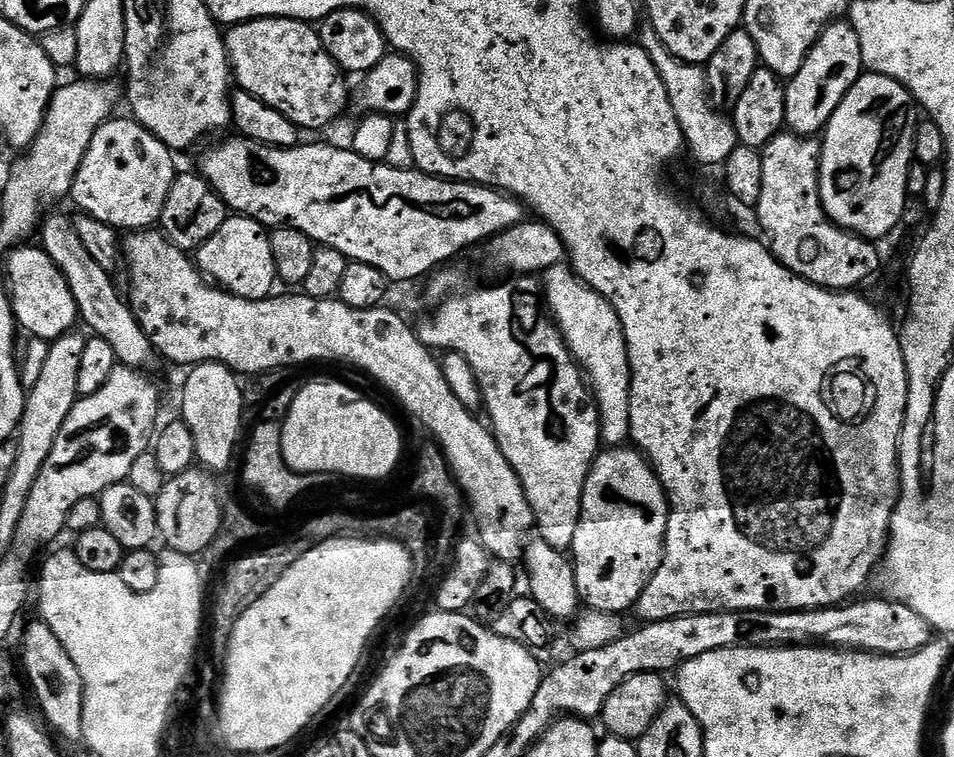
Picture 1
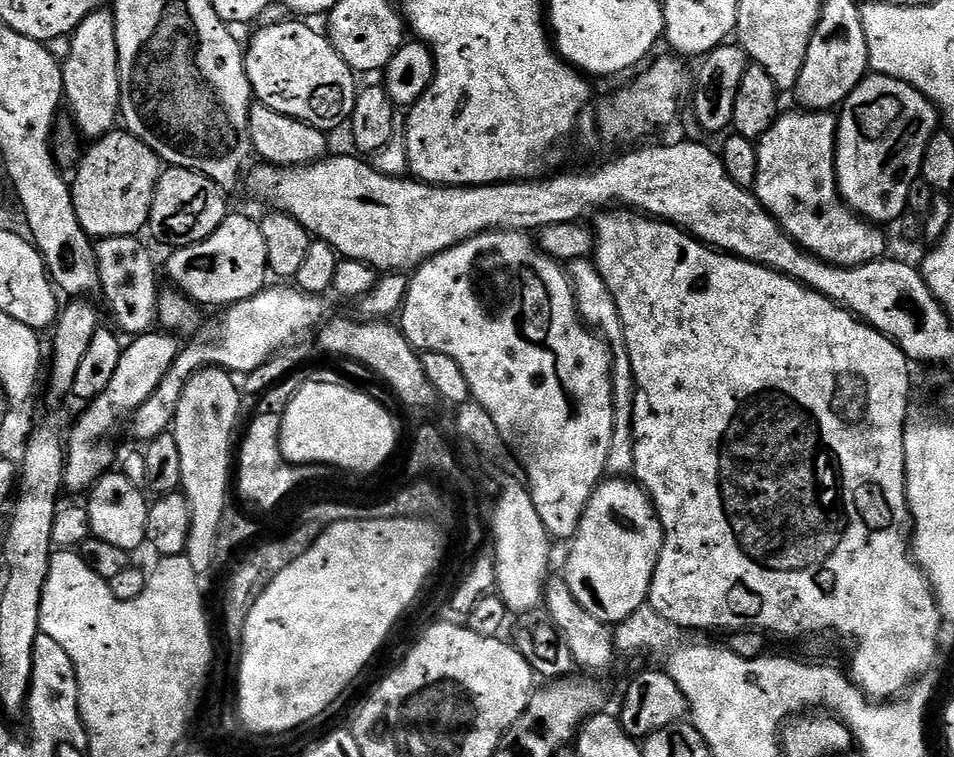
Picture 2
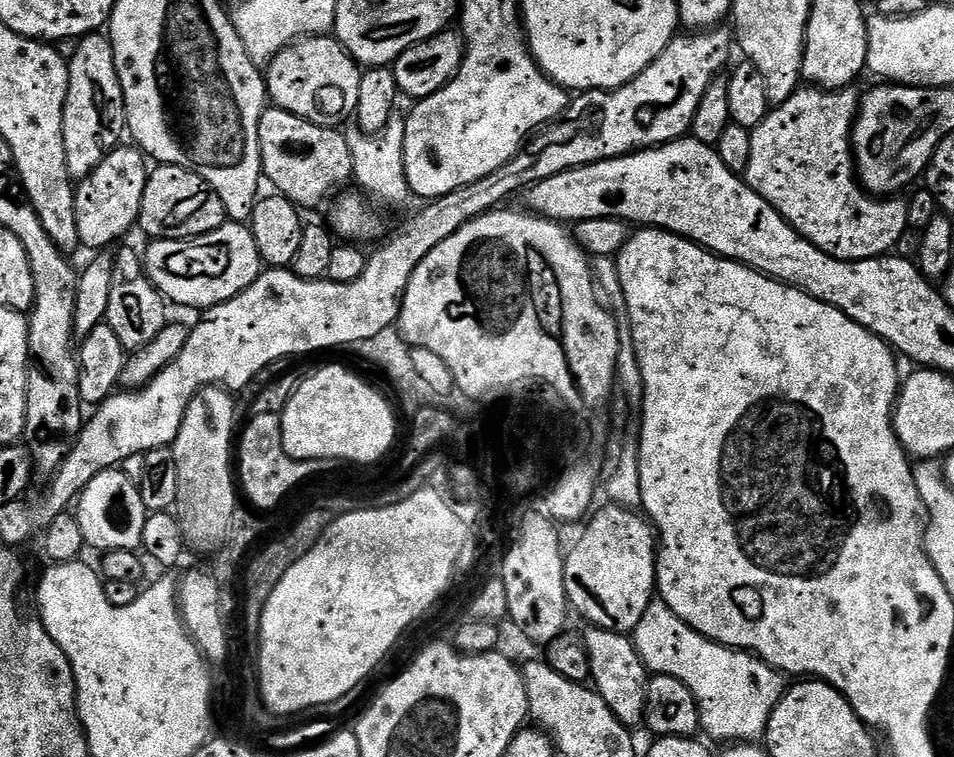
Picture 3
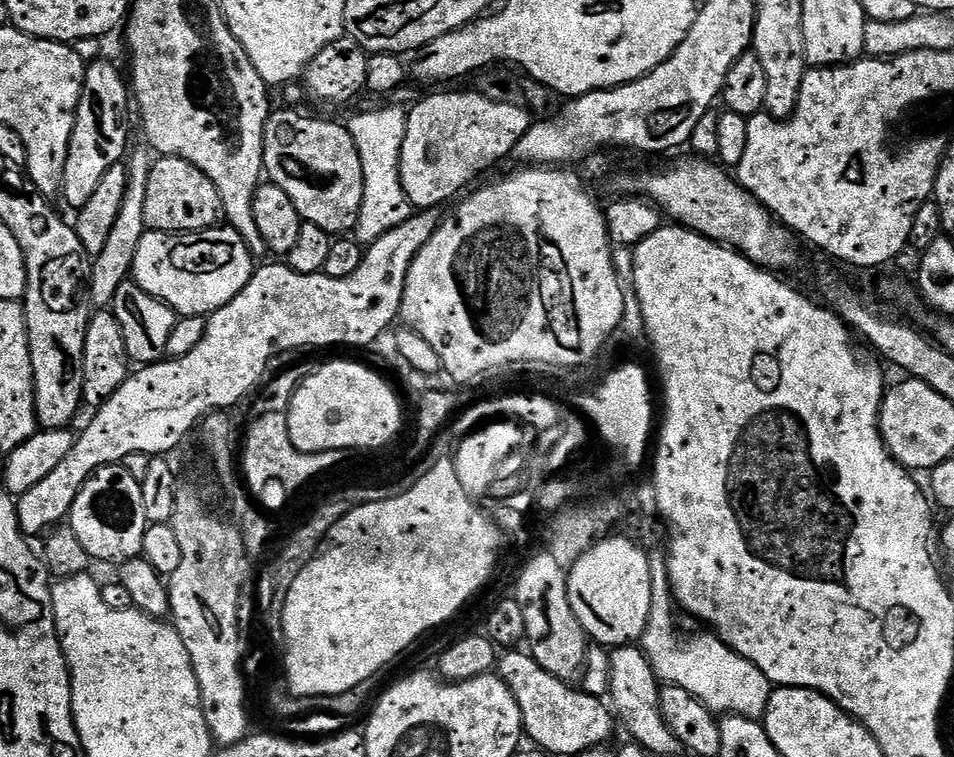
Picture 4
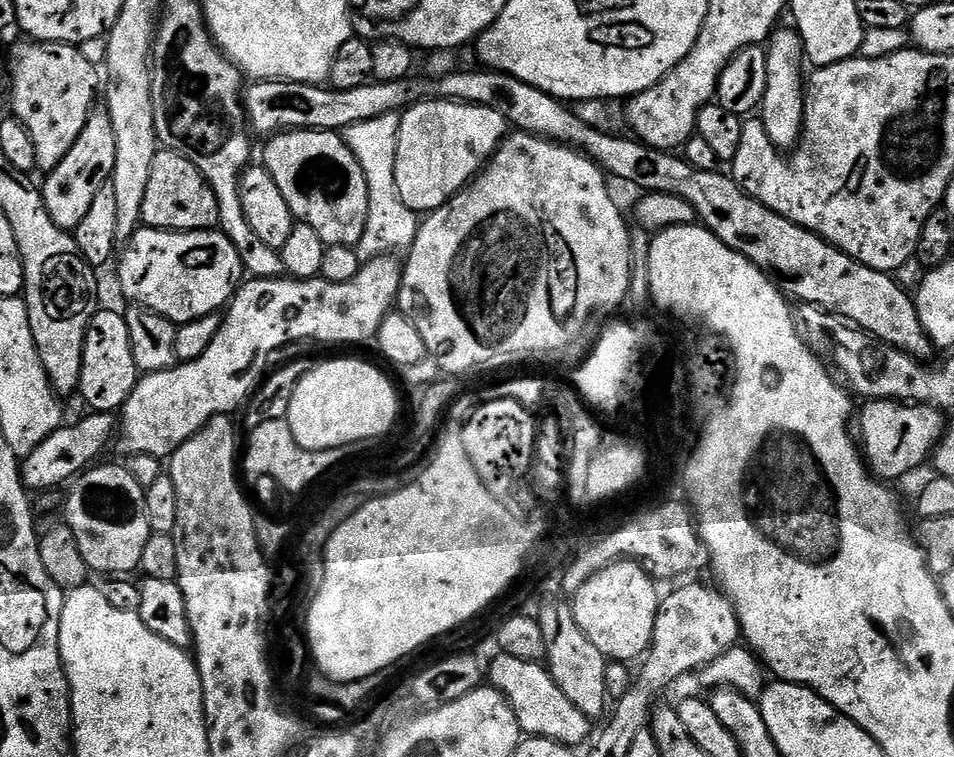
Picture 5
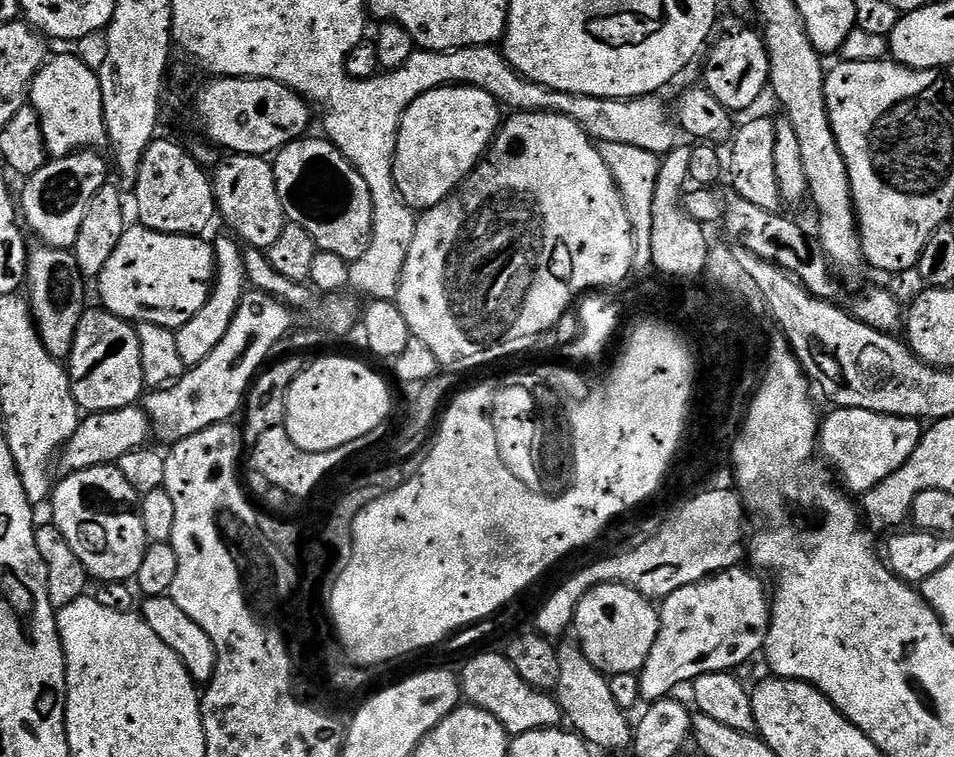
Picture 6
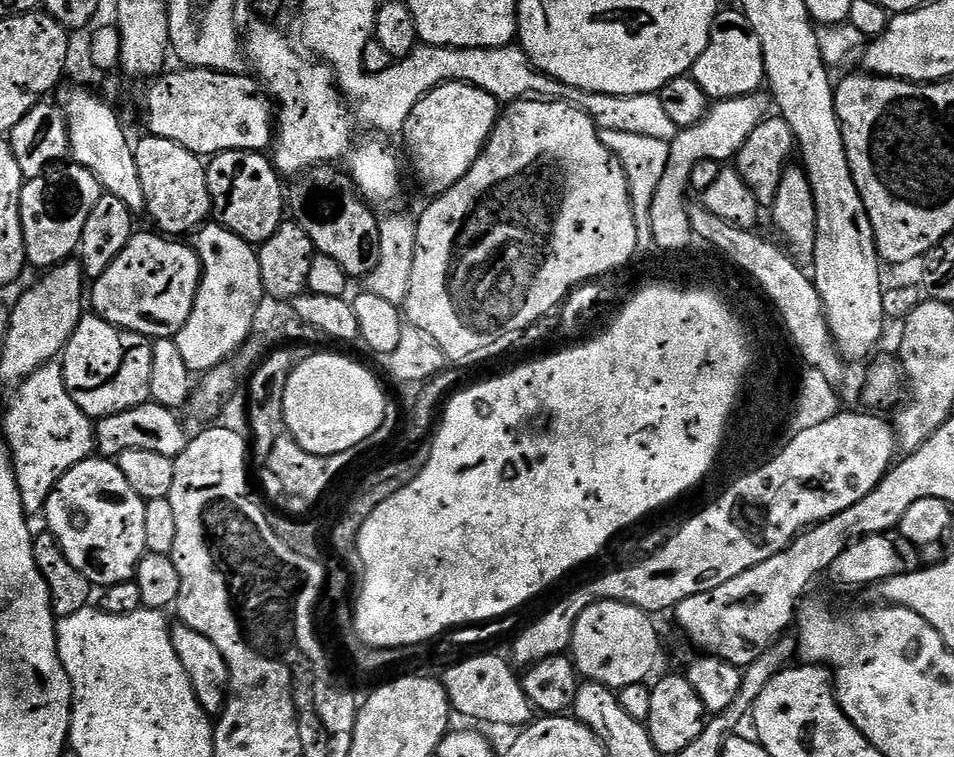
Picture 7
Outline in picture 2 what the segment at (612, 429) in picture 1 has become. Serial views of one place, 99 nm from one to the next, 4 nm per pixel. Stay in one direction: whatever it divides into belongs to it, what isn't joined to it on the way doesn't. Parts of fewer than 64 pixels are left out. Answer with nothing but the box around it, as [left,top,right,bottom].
[566,259,636,478]

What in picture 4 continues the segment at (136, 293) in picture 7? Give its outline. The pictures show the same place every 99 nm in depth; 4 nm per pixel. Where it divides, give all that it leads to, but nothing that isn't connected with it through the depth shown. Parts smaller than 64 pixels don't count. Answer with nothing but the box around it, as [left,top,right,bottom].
[131,226,253,318]

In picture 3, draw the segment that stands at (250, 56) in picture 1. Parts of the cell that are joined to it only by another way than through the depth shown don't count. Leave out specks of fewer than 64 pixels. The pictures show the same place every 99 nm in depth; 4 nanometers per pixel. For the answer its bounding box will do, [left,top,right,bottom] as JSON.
[266,34,362,129]

